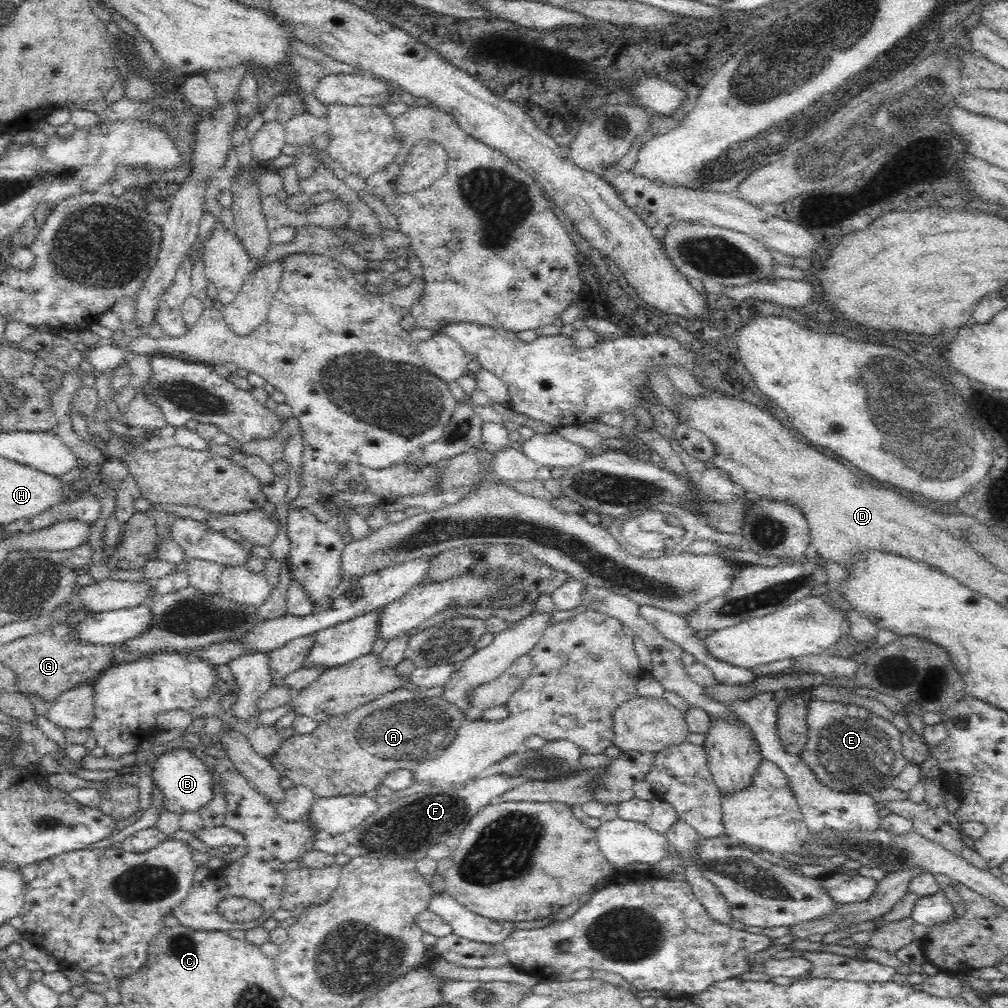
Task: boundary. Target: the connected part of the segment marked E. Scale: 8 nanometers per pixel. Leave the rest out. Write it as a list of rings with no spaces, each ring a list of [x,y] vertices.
[[[807,697],[805,714],[807,737],[800,761],[806,763],[820,785],[836,793],[868,794],[873,791],[894,788],[896,777],[909,764],[903,754],[902,732],[881,716],[876,716],[867,708],[854,703],[826,701]]]

